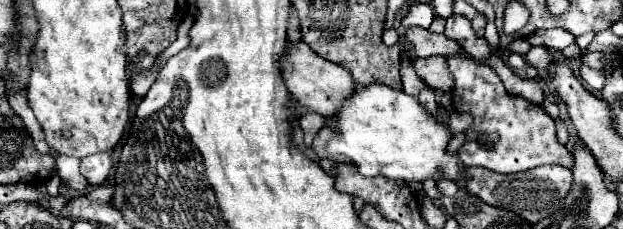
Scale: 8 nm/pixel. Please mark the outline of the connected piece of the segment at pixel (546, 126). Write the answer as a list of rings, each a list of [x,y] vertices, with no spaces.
[[[466,51],[450,55],[448,67],[454,77],[452,107],[456,111],[466,111],[473,117],[465,142],[458,149],[458,159],[462,165],[476,165],[496,173],[518,173],[548,163],[572,167],[566,165],[566,159],[572,159],[572,155],[556,139],[554,119],[540,105],[510,95],[492,67],[476,63]]]

